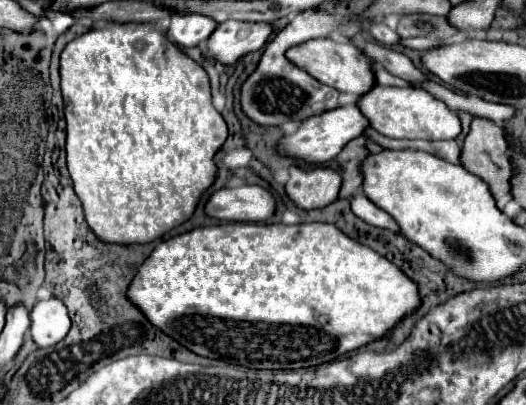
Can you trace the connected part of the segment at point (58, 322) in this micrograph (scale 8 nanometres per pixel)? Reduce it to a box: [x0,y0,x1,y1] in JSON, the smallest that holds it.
[30,297,70,349]

